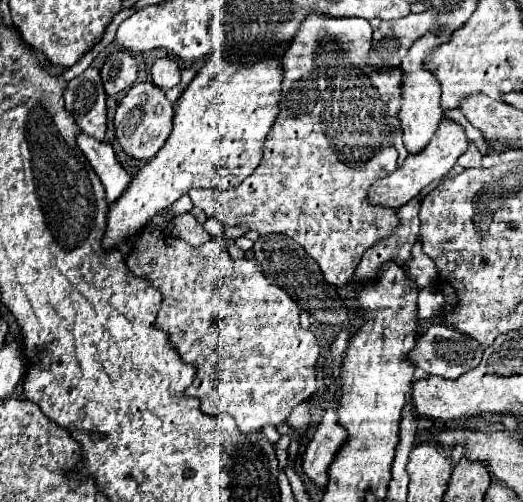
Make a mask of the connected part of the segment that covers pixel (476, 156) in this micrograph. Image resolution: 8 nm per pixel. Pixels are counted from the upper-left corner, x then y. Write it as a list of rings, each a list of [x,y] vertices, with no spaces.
[[[470,143],[468,151],[458,159],[458,165],[462,165],[462,167],[482,167],[480,163],[482,163],[482,155],[480,155],[480,151],[476,149],[474,143]]]

